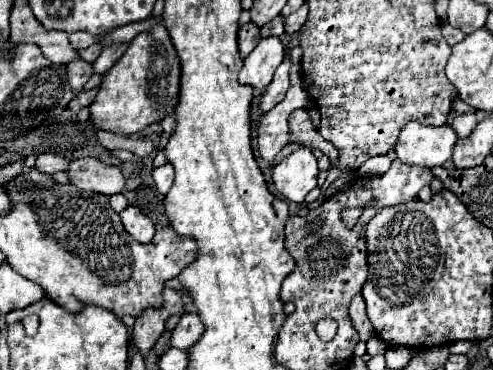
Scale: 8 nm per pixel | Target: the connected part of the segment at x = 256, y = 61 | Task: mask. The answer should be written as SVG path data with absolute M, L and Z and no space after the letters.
M265 37L259 41L259 45L245 57L243 69L239 73L239 83L251 85L259 91L263 91L283 61L283 43L279 37Z

